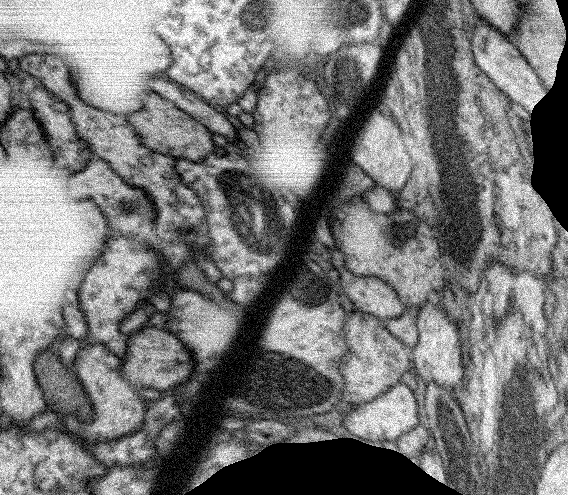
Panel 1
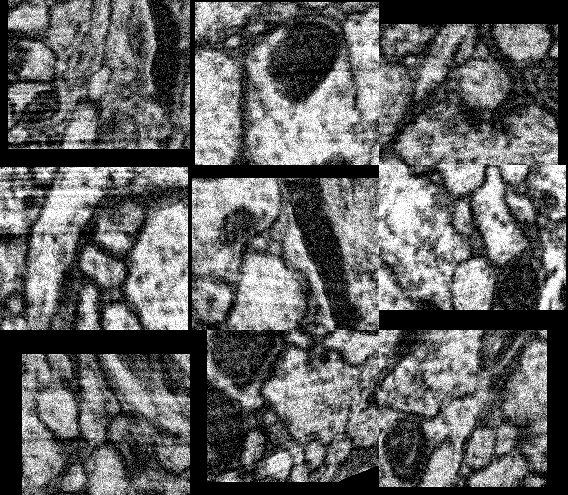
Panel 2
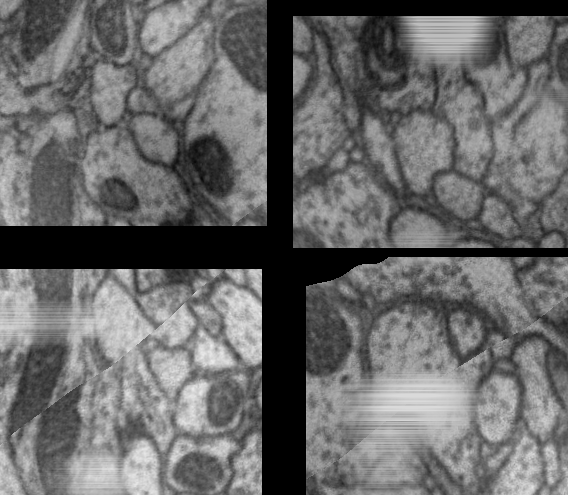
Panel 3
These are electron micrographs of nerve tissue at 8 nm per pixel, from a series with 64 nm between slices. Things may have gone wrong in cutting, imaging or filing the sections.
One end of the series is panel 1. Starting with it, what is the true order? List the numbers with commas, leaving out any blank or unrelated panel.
1, 3, 2

